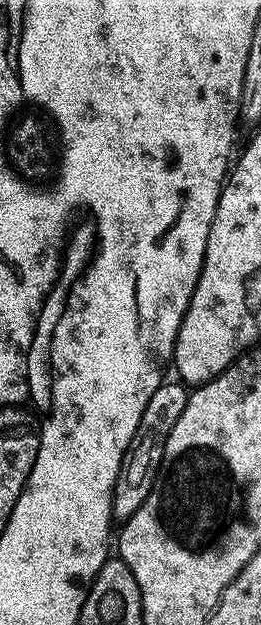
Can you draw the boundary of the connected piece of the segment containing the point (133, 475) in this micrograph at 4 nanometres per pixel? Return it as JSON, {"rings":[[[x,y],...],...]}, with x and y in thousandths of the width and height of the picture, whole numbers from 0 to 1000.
{"rings":[[[628,613],[586,626],[586,638],[571,638],[571,651],[556,651],[556,664],[540,664],[540,677],[525,677],[525,690],[494,709],[487,725],[456,749],[456,758],[441,768],[441,784],[425,800],[425,819],[444,835],[490,834],[571,798],[579,781],[590,779],[609,763],[609,742],[632,728],[632,709],[648,702],[648,690],[663,690],[663,677],[693,670],[693,658],[709,658],[724,622],[701,616],[651,616]]]}

